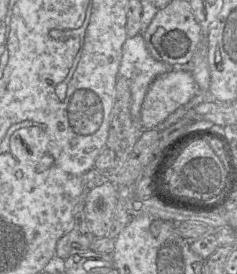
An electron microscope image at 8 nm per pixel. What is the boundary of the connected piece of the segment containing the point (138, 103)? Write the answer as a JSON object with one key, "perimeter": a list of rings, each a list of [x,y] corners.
{"perimeter":[[[142,34],[128,37],[122,47],[122,59],[118,75],[129,80],[131,115],[139,119],[141,107],[150,84],[160,75],[182,69],[183,65],[171,65],[155,59],[148,51]]]}

